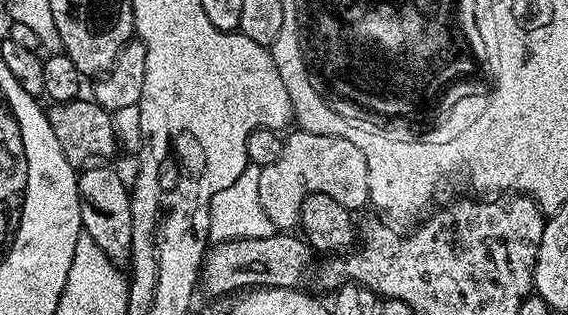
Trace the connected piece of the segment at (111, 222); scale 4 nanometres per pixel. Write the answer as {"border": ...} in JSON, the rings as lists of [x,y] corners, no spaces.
{"border":[[[94,162],[78,172],[78,197],[80,198],[80,218],[82,231],[87,232],[108,254],[117,268],[125,269],[132,254],[132,202],[131,189],[122,181],[122,176],[106,162]]]}

